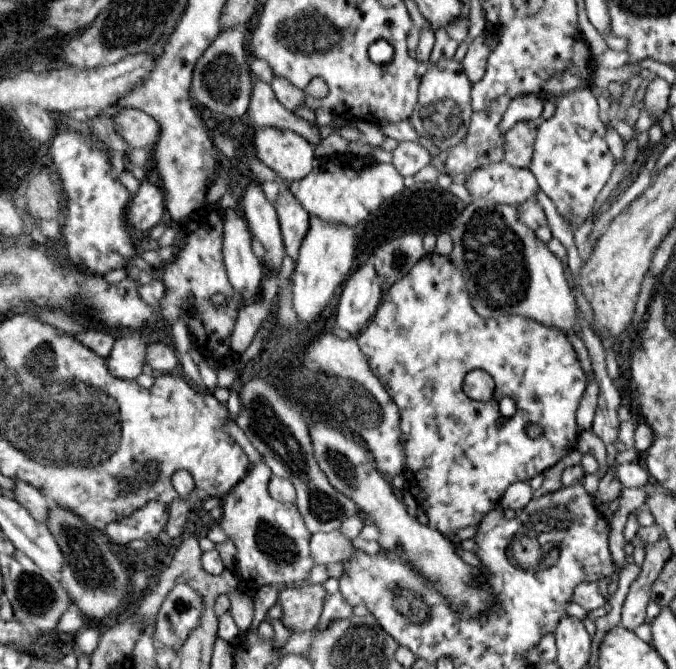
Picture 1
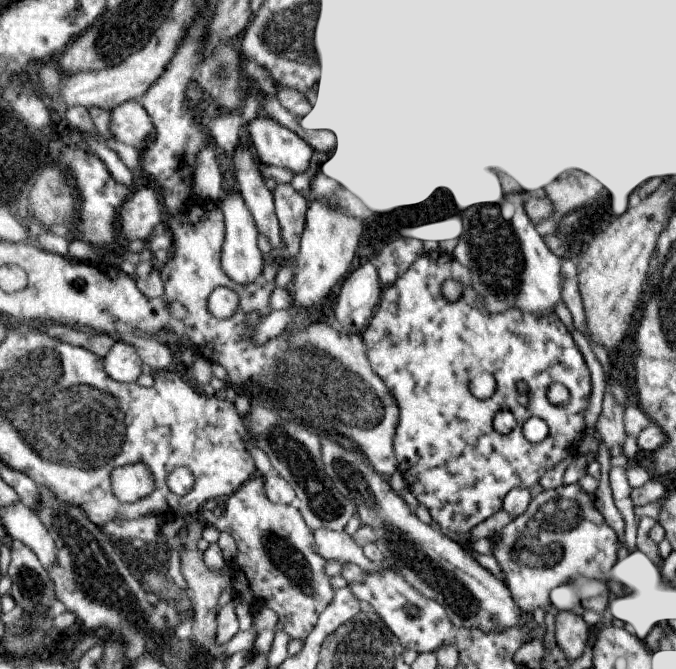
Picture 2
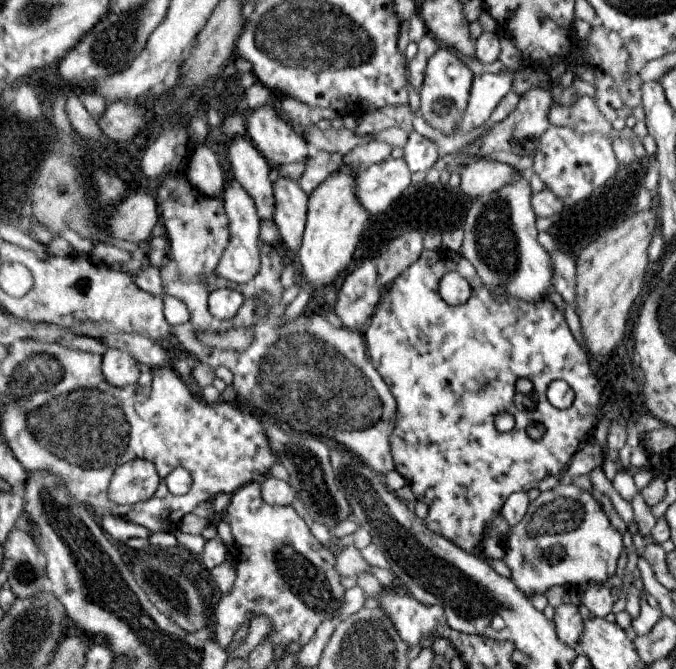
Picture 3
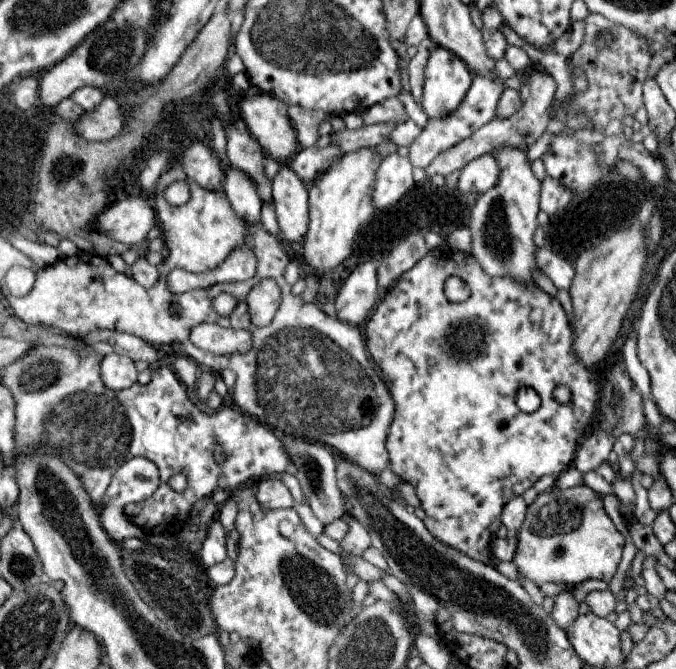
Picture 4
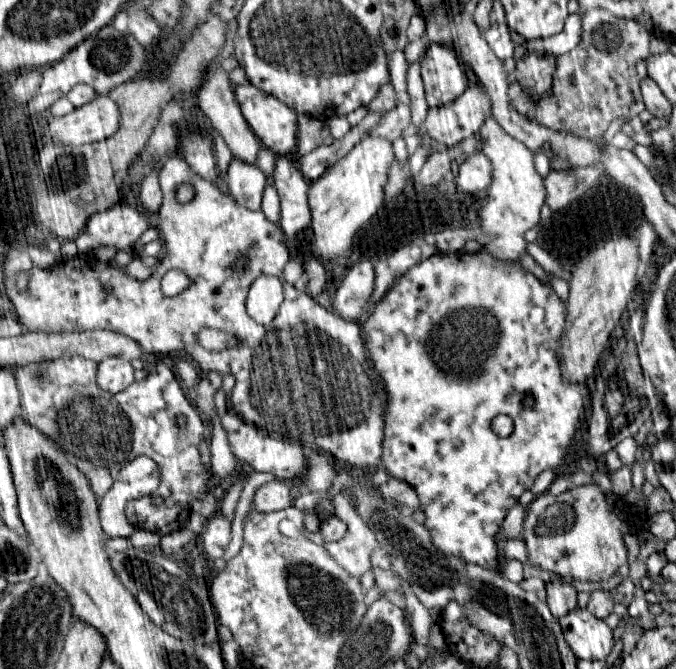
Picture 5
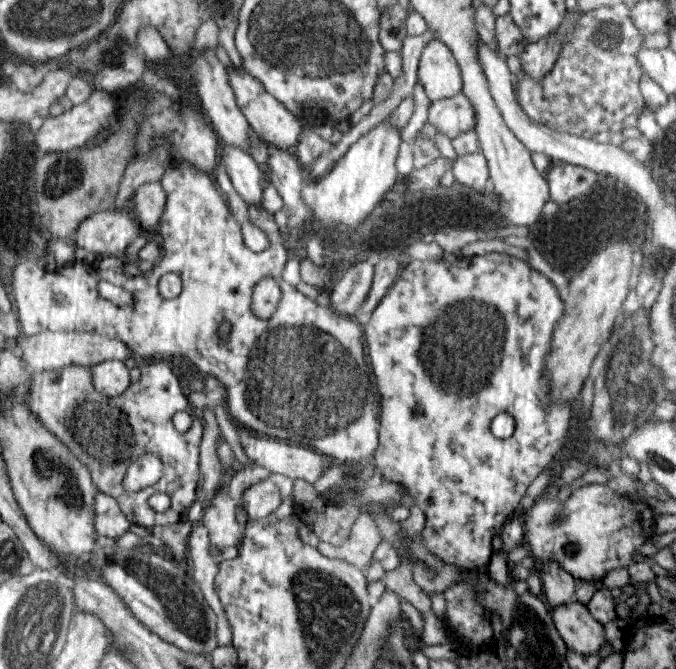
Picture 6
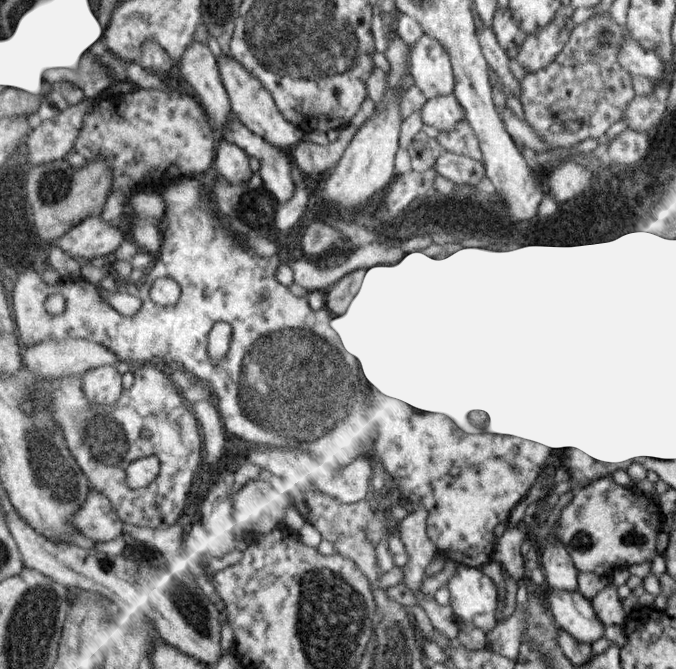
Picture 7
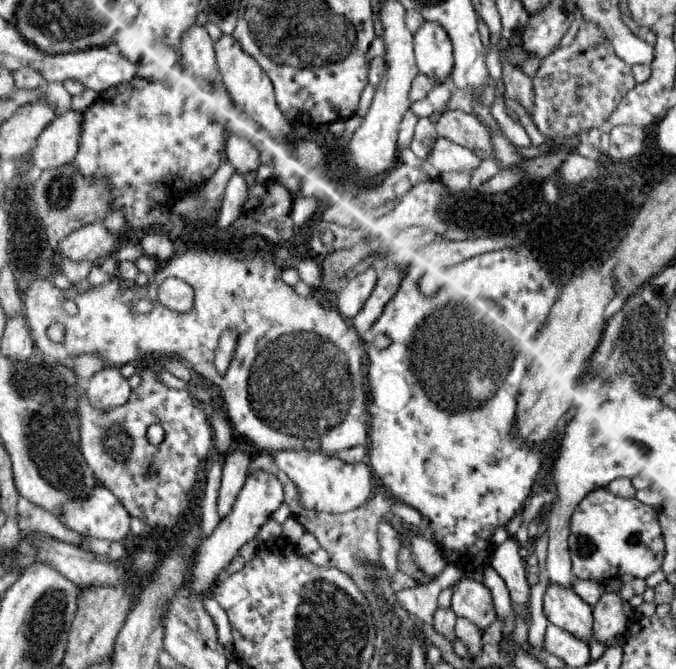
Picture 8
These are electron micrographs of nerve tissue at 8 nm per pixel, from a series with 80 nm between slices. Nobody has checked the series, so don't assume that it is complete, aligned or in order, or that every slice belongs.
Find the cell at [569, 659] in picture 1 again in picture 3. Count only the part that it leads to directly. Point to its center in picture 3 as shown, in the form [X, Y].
[567, 623]

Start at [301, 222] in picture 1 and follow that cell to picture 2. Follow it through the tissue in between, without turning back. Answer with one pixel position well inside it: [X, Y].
[290, 207]

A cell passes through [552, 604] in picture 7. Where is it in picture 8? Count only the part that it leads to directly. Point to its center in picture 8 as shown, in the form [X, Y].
[562, 607]

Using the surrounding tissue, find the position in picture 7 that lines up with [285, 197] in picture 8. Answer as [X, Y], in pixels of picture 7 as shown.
[275, 197]

